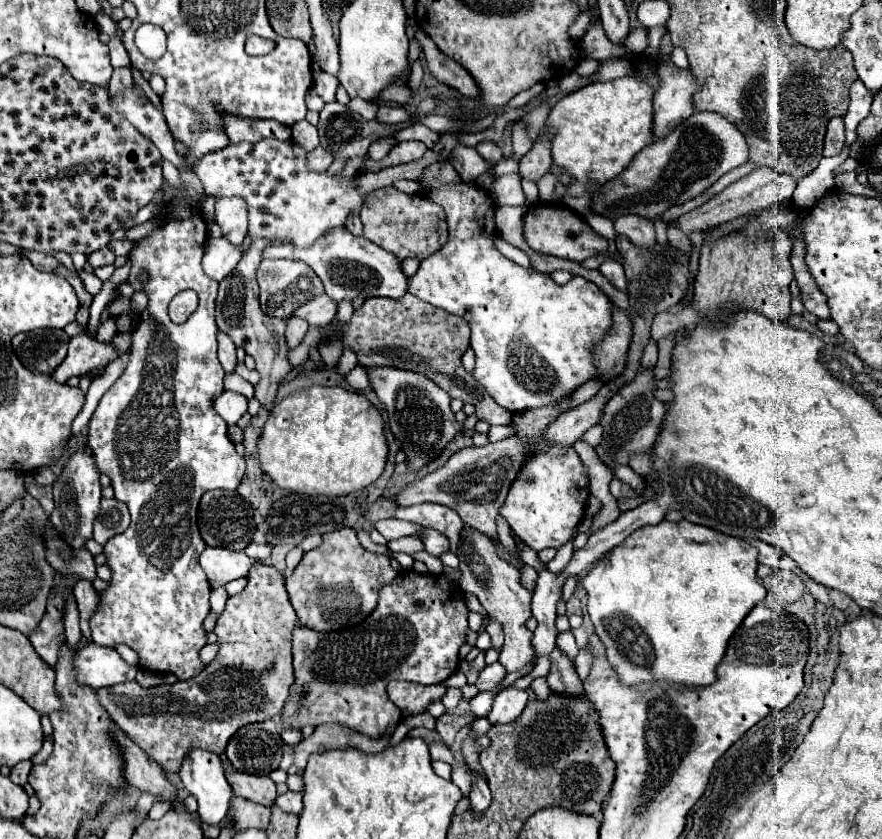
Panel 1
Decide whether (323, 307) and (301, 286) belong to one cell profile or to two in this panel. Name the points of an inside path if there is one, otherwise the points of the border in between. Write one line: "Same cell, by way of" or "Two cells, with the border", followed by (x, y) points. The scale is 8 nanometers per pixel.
Two cells, with the border (292, 316), (292, 313), (298, 307), (301, 307), (314, 297), (323, 295), (323, 292), (325, 292)

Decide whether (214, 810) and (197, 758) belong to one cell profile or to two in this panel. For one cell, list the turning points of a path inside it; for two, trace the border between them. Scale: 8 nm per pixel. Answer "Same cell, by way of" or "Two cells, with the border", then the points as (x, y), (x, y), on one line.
Same cell, by way of (206, 784)

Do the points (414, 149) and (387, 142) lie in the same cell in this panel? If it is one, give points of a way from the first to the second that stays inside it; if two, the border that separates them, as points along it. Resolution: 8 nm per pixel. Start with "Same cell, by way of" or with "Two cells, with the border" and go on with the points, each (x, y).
Two cells, with the border (367, 156), (370, 156), (372, 159), (375, 160), (383, 159), (397, 145), (397, 142)

